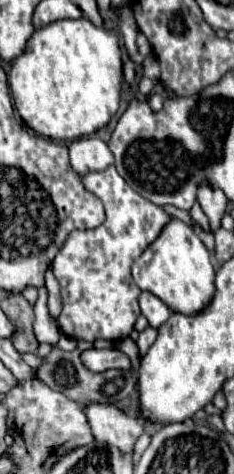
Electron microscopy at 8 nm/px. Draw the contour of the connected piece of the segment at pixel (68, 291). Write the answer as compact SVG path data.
M109 166L103 172L89 172L83 176L83 184L89 192L93 192L97 198L101 198L105 206L105 222L93 230L75 230L69 234L65 246L59 250L59 254L53 260L53 274L61 284L61 296L63 296L63 310L57 318L59 328L65 336L75 340L109 340L119 342L121 338L127 338L135 326L135 316L139 316L139 294L141 290L131 278L131 264L143 254L143 250L161 234L163 226L171 220L171 216L157 204L145 200L141 194L133 192L129 184L117 174L113 166Z

